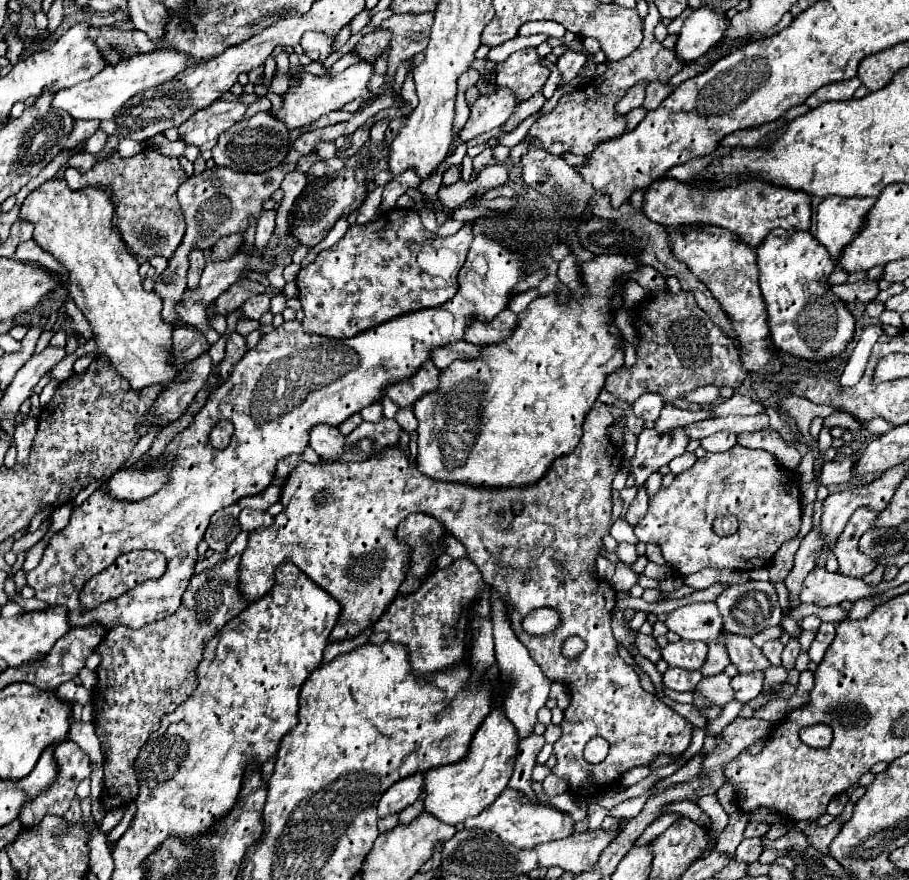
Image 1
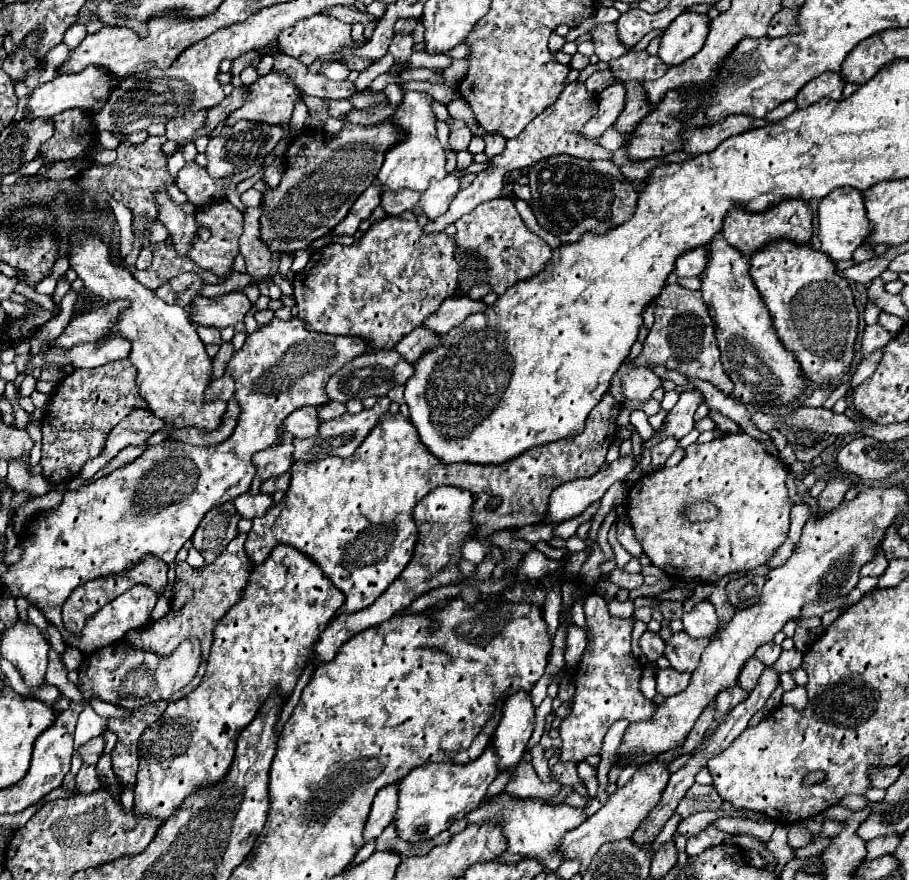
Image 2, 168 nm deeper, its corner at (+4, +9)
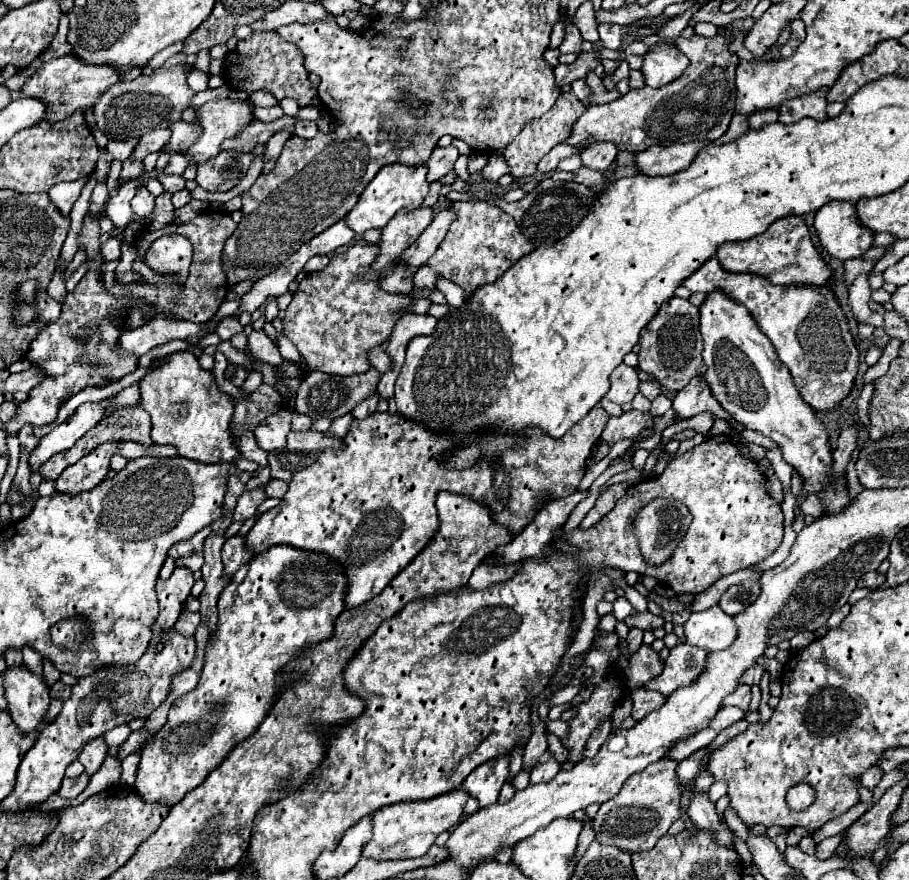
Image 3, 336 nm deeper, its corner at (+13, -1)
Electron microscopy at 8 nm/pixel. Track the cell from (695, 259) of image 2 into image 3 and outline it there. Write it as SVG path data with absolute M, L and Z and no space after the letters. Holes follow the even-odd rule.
M710 258L694 274L690 274L682 286L690 292L724 290L732 300L744 304L760 330L774 344L778 358L788 366L804 402L808 402L814 410L830 410L838 406L854 384L860 352L834 290L812 284L780 286L768 282L768 278L760 278L758 274L746 274L746 280L748 282L742 282L742 274L724 272L718 260Z

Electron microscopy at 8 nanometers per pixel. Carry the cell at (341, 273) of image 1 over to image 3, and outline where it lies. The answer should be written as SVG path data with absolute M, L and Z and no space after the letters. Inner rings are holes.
M360 240L354 246L350 246L346 252L334 254L324 270L308 274L298 284L298 292L292 296L292 302L286 308L286 316L282 324L284 324L284 334L294 342L300 356L306 360L306 364L312 370L338 374L338 376L366 372L370 368L368 350L384 344L390 338L398 318L408 314L408 306L414 304L412 294L388 294L386 290L380 290L380 278L384 278L384 274L372 274L372 262L376 260L378 252L380 252L378 242L370 244Z

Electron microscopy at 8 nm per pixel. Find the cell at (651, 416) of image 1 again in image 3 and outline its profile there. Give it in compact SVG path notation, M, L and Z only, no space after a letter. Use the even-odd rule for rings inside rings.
M620 364L618 368L614 368L612 376L610 376L610 392L606 394L606 398L610 402L616 404L628 404L634 400L634 396L640 392L640 378L636 374L636 370L632 366Z

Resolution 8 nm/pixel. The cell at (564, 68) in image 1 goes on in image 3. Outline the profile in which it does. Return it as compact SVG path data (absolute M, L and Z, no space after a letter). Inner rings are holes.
M578 78L578 80L574 80L574 84L572 84L572 92L586 104L586 106L590 106L590 102L588 102L588 94L590 94L590 88L588 88L588 84L586 84L586 80L584 78Z

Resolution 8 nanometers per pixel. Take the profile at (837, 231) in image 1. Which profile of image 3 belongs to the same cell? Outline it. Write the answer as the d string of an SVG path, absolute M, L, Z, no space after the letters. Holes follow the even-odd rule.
M832 200L824 204L814 218L814 228L822 248L838 258L860 258L874 242L874 234L858 220L852 202Z

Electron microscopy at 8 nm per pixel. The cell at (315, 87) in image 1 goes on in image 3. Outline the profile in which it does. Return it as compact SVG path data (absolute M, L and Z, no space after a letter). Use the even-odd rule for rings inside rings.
M216 100L206 102L198 108L198 122L204 128L200 140L196 140L190 150L186 152L194 164L206 162L208 158L220 152L222 142L230 138L238 138L240 132L250 126L254 118L254 104L252 100Z

